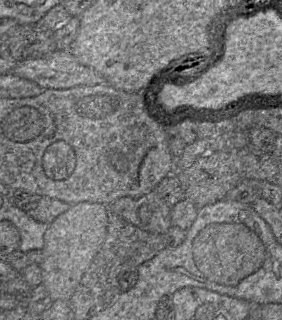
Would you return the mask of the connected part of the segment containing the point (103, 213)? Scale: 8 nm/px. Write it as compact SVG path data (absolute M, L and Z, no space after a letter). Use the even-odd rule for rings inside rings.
M80 202L71 204L67 211L49 224L45 233L40 266L43 275L42 284L52 301L69 300L75 293L84 273L105 241L109 213L108 205Z

